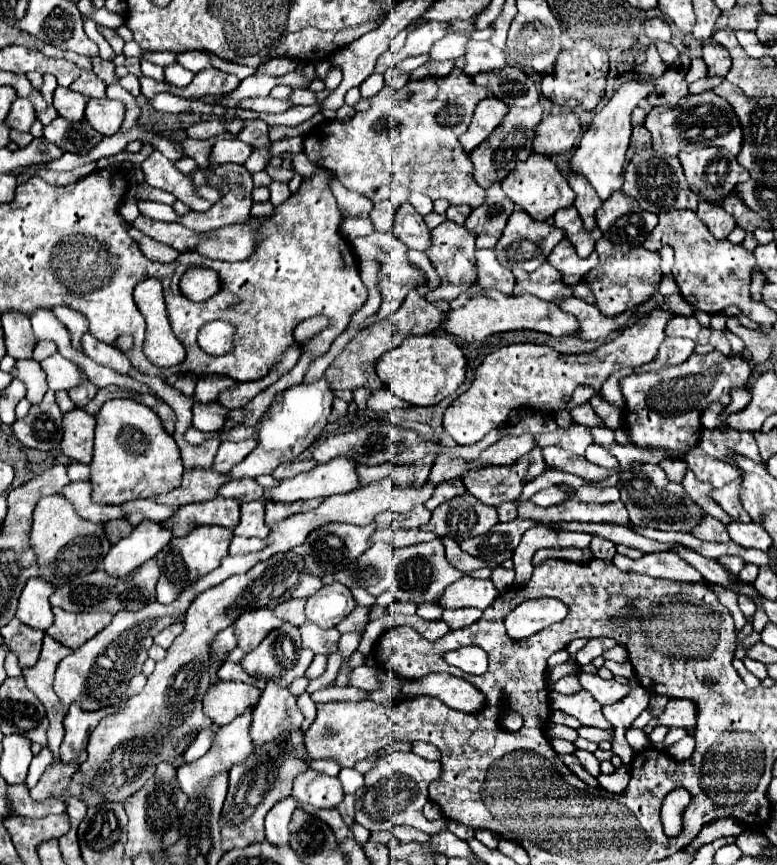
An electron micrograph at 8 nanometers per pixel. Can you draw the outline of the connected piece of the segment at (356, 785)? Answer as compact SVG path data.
M342 769L338 779L340 779L346 793L356 793L360 787L364 786L364 776L356 769Z

